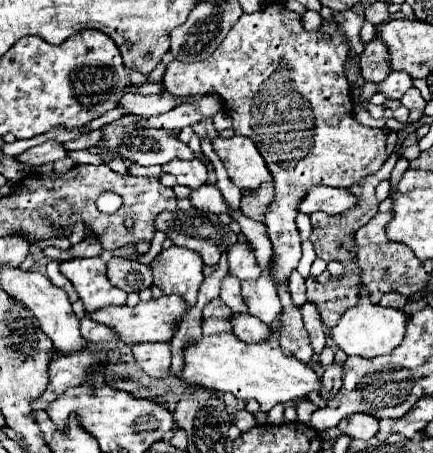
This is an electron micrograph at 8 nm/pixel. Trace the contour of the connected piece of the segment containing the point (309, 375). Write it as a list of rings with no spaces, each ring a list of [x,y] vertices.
[[[272,325],[272,337],[260,343],[242,343],[232,333],[218,333],[202,337],[196,343],[184,347],[184,367],[180,381],[188,387],[204,387],[214,391],[230,391],[238,399],[256,399],[264,413],[268,413],[276,403],[300,401],[308,397],[310,391],[320,391],[322,381],[316,377],[310,365],[286,357],[278,345],[278,325]]]

